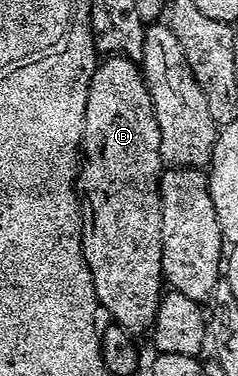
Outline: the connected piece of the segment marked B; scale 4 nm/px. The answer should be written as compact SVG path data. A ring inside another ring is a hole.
M112 55L103 58L97 69L92 73L92 81L88 85L88 105L84 109L84 129L82 130L82 145L76 190L78 205L82 208L82 248L84 261L88 261L88 269L92 273L92 285L96 289L99 308L111 315L117 326L131 333L149 332L154 325L156 311L164 294L162 278L162 202L160 201L160 181L164 164L160 153L160 125L156 125L156 113L152 105L150 90L146 88L146 80L142 78L141 66L135 60L124 55Z

